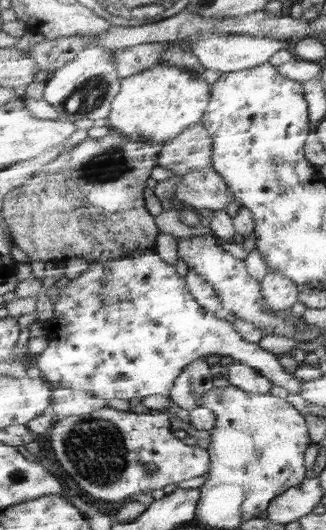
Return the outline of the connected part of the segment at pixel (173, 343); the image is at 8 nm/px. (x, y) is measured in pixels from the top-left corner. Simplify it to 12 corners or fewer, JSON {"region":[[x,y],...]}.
{"region":[[154,249],[92,262],[44,325],[41,376],[169,398],[218,355],[304,381]]}

